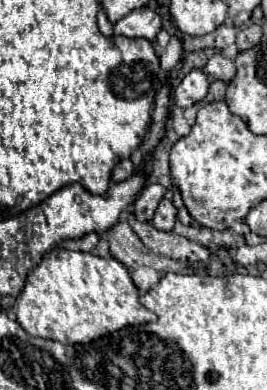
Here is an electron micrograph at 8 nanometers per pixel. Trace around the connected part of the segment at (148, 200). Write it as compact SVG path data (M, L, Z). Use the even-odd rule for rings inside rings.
M147 185L133 203L133 215L137 221L151 221L157 209L157 203L163 199L165 189L161 185Z

